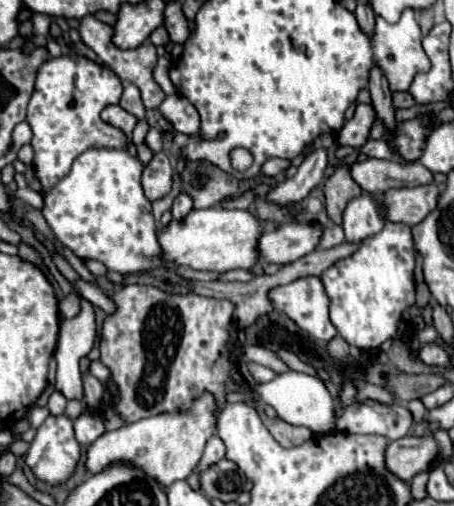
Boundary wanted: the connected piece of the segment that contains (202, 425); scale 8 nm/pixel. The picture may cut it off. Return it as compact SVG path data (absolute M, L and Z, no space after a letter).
M203 395L197 399L189 413L177 413L177 415L155 415L141 419L131 425L123 425L115 431L105 431L91 447L87 449L87 461L85 469L87 473L95 475L105 471L113 463L131 465L135 469L141 469L147 477L161 483L163 489L167 489L171 483L185 479L195 463L201 459L203 447L211 435L215 435L215 401L211 395Z

